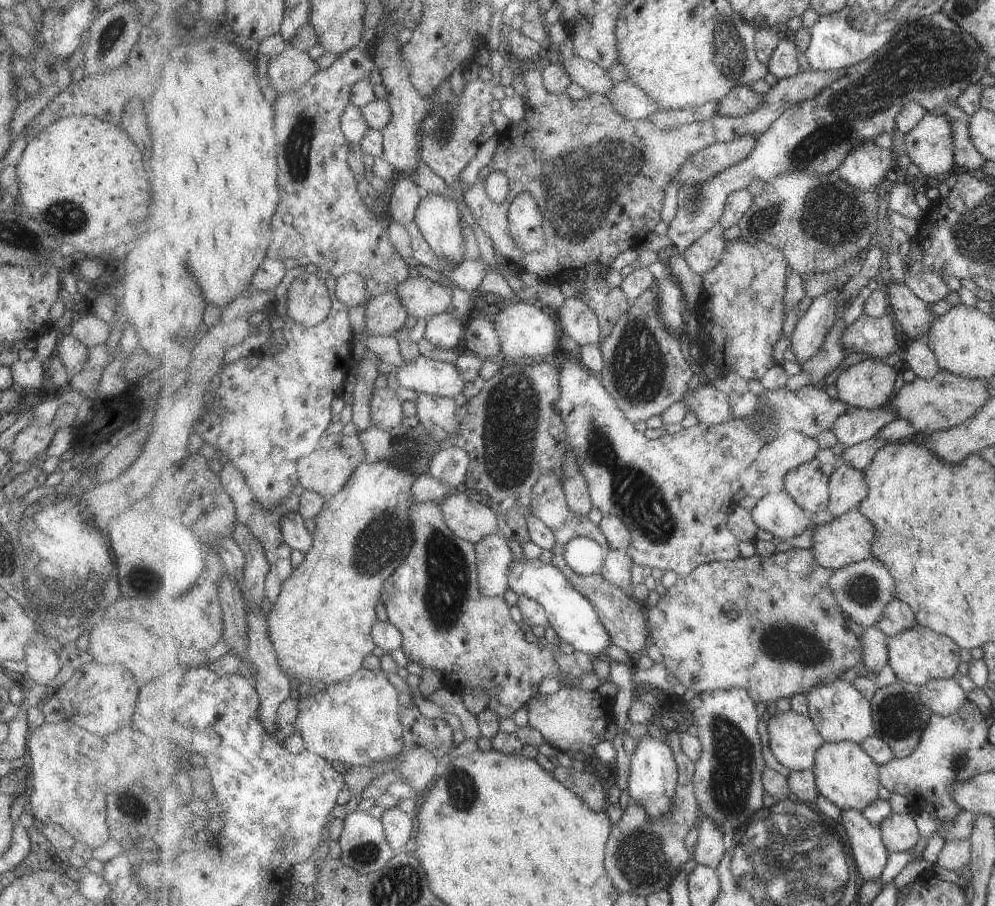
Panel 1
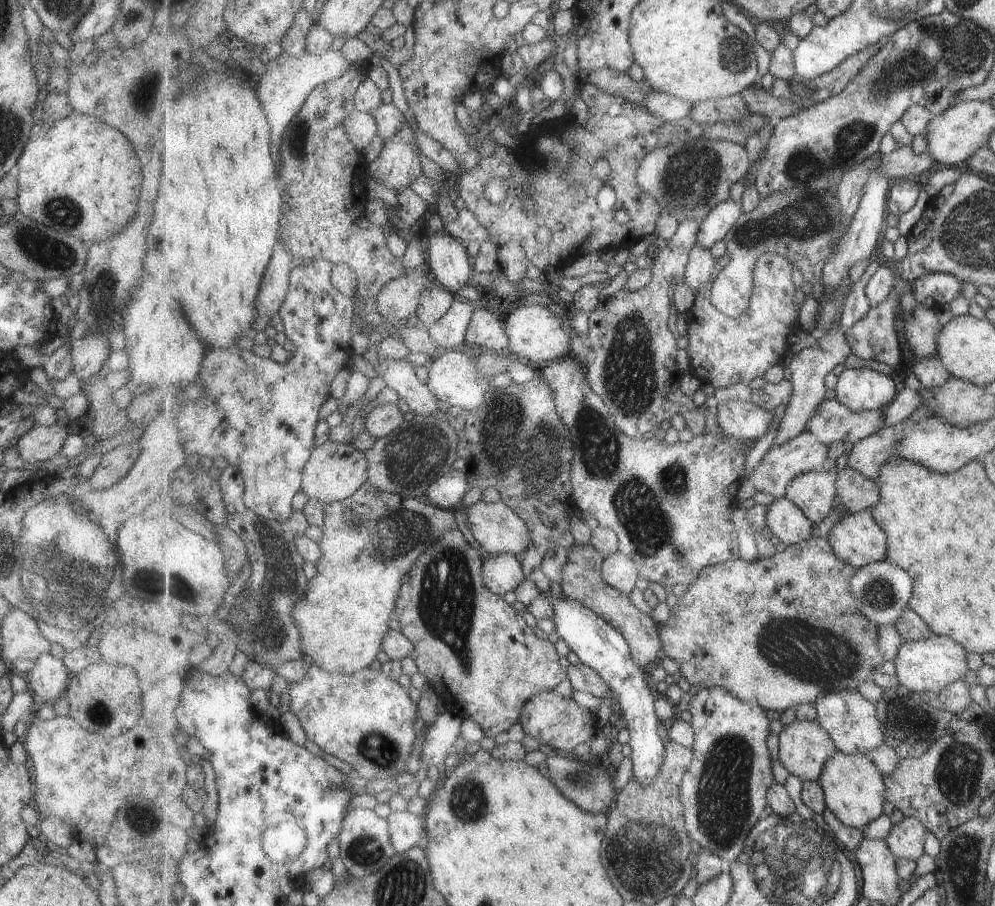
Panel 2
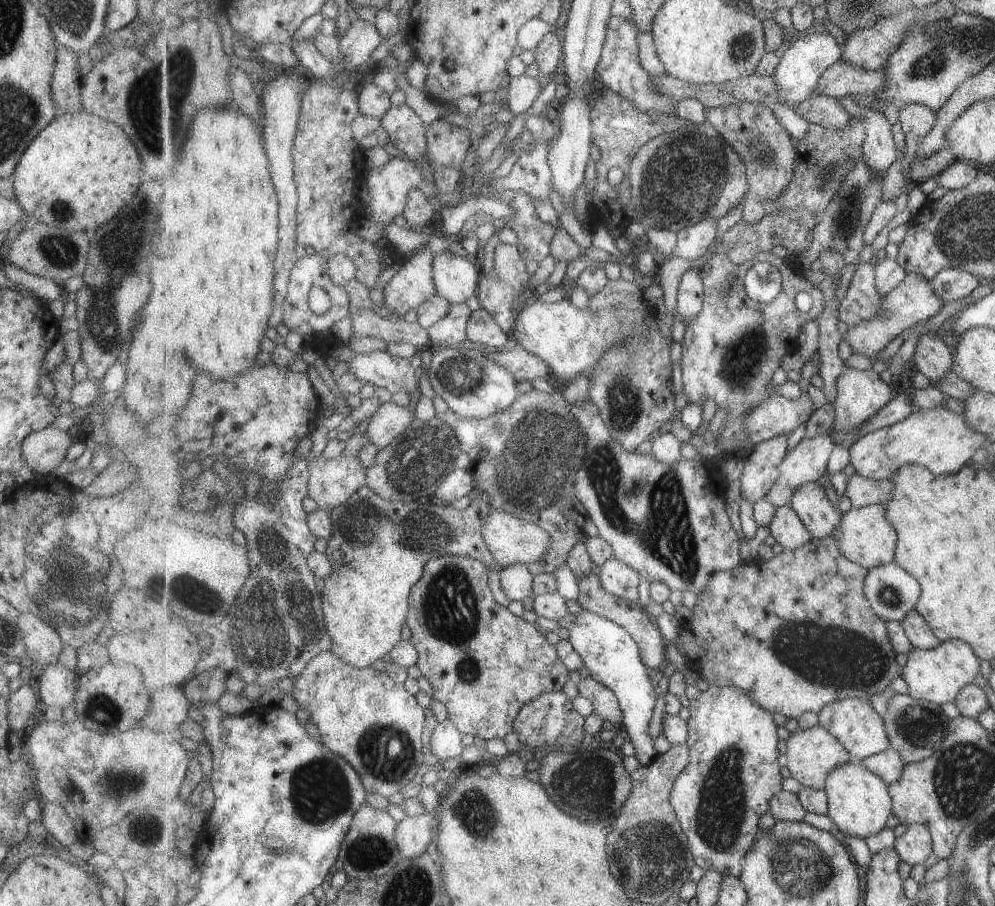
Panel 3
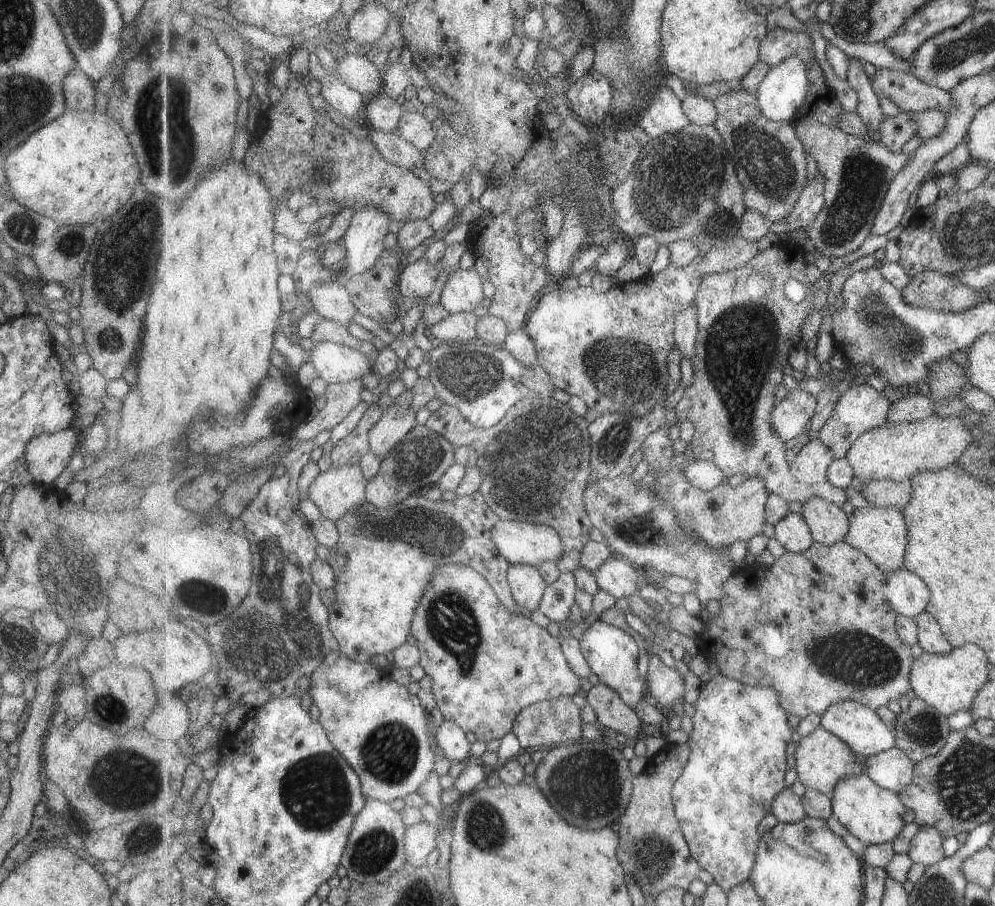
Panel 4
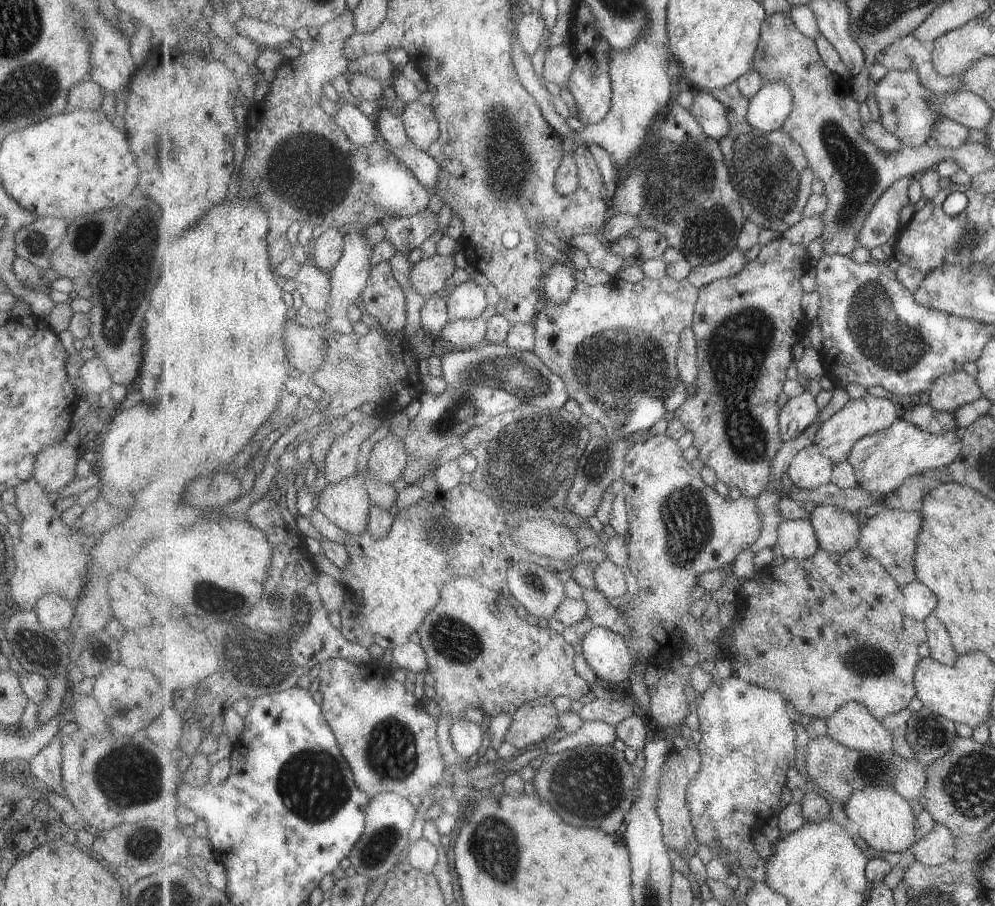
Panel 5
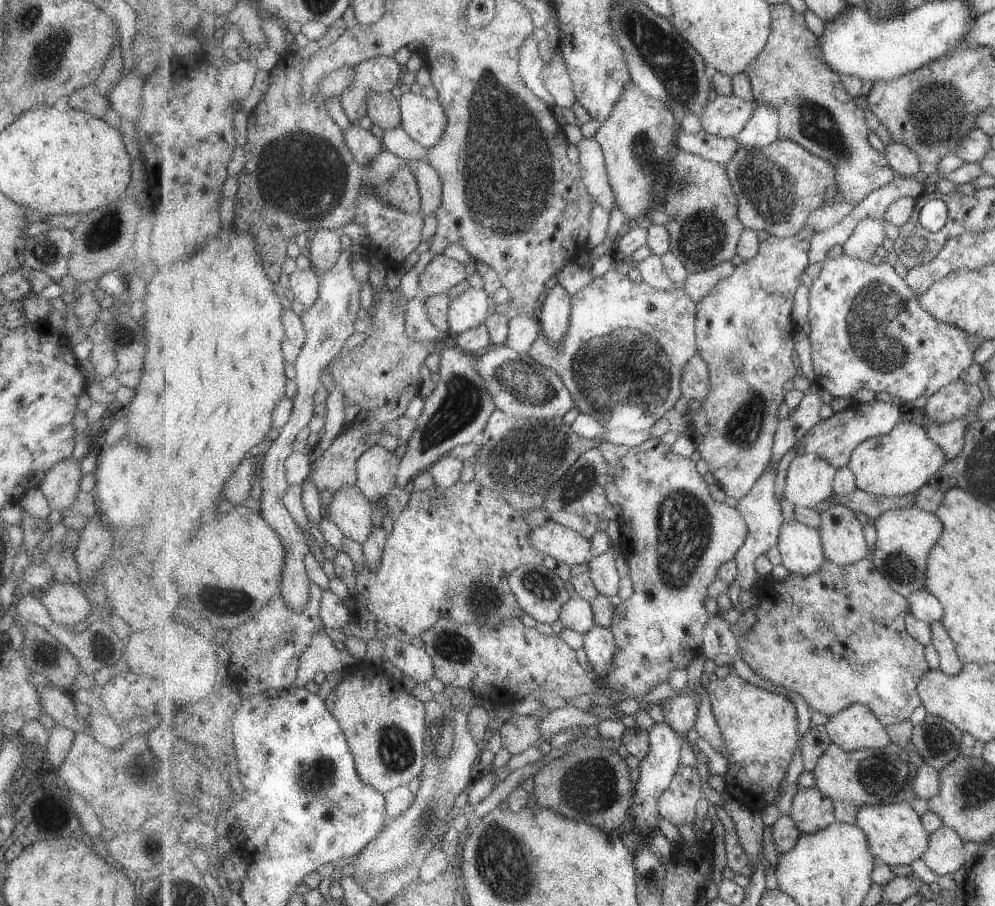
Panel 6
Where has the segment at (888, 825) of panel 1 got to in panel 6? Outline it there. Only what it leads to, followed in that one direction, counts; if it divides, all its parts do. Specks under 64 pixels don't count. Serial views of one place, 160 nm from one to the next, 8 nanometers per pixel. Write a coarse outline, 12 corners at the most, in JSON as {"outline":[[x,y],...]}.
{"outline":[[955,829],[930,835],[922,860],[935,874],[957,872],[968,858]]}

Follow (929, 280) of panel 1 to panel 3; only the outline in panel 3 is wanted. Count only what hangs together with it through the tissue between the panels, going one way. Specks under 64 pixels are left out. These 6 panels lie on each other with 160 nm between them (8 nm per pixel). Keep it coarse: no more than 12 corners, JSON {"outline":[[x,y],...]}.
{"outline":[[943,269],[930,283],[945,302],[965,298],[978,278]]}

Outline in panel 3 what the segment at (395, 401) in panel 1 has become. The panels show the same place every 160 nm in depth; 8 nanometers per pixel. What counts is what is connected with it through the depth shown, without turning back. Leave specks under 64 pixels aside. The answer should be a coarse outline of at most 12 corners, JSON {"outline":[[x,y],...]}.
{"outline":[[390,400],[373,413],[367,431],[382,449],[417,425],[416,411]]}

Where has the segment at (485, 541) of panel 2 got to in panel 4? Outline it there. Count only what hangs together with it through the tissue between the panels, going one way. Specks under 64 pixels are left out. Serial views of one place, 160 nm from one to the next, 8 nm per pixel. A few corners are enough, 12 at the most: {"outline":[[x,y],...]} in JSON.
{"outline":[[501,519],[494,532],[512,565],[540,568],[564,553],[549,525]]}

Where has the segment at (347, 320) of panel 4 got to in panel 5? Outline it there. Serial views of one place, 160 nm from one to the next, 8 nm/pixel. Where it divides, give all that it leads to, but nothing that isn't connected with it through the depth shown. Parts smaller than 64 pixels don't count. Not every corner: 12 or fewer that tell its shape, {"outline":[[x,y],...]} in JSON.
{"outline":[[305,265],[294,278],[303,303],[325,310],[331,274]]}

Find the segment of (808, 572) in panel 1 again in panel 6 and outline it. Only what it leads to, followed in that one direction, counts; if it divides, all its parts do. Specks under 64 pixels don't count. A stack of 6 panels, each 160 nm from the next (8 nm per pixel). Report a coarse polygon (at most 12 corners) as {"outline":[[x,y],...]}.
{"outline":[[871,556],[765,578],[759,677],[885,726],[930,669]]}

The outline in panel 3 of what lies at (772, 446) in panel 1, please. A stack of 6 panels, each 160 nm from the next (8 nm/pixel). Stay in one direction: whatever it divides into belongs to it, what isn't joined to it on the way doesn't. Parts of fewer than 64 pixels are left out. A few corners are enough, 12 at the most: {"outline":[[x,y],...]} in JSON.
{"outline":[[803,438],[783,459],[776,483],[794,490],[823,478],[836,445]]}

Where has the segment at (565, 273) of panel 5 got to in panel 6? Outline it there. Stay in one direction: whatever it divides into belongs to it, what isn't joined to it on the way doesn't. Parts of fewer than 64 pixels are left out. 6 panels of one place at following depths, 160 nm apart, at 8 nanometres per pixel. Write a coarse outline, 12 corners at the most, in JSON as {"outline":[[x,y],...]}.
{"outline":[[552,282],[539,323],[556,345],[567,334],[572,295]]}

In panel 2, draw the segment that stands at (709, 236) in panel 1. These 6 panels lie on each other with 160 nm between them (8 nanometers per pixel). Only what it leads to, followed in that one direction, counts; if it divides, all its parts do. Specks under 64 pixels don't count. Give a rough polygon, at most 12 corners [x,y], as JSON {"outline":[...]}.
{"outline":[[696,244],[684,283],[697,294],[709,284],[716,259]]}

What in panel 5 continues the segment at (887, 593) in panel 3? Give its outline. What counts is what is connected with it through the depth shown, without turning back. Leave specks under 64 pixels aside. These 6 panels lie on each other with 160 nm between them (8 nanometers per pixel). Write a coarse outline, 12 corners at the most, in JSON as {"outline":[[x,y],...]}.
{"outline":[[923,582],[906,584],[897,599],[906,617],[924,621],[938,596]]}

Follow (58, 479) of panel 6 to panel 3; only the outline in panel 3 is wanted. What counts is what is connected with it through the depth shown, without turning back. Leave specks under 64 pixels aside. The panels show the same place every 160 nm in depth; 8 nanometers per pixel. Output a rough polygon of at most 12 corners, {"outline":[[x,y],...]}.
{"outline":[[50,425],[22,440],[36,477],[49,477],[66,458],[67,432]]}

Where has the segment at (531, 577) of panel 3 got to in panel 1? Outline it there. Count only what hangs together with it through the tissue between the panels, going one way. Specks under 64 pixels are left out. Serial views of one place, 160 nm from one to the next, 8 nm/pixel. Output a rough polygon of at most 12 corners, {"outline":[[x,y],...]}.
{"outline":[[491,534],[476,545],[481,594],[509,589],[513,552]]}

